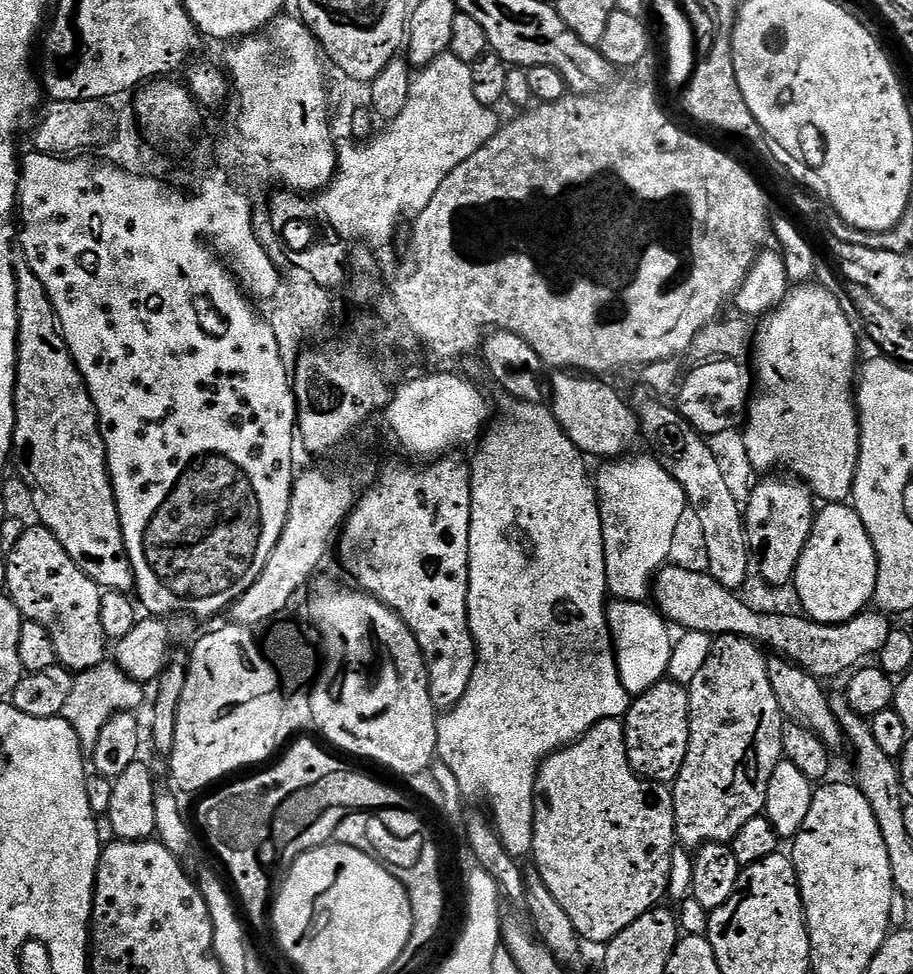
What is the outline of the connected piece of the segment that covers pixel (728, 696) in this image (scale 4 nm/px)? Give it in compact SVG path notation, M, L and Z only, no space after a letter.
M717 636L713 639L709 658L703 663L702 670L695 675L692 684L687 685L690 742L686 750L686 762L671 785L674 818L676 819L676 838L685 849L699 850L706 844L728 844L736 837L738 830L742 830L742 826L746 826L746 822L750 822L750 818L763 813L764 803L766 802L766 790L770 786L770 774L774 774L774 766L778 766L778 762L784 754L782 738L784 737L784 725L786 723L786 717L783 710L780 709L774 686L770 684L768 660L763 654L765 655L761 645L754 640L747 640L744 636Z

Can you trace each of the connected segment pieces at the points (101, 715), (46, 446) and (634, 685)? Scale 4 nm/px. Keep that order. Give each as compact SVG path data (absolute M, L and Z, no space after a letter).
M105 662L85 672L75 673L70 698L66 701L63 717L70 726L74 726L74 734L78 734L80 746L85 750L95 748L98 734L110 722L110 718L119 712L136 712L144 700L145 685L138 680L131 680L115 662Z
M26 262L16 264L16 289L18 290L18 310L20 311L20 317L18 318L18 338L16 339L16 393L14 394L14 402L16 403L16 425L14 426L14 434L12 435L12 456L14 457L14 468L17 468L15 471L18 473L18 476L24 480L26 486L33 492L35 519L39 521L43 527L49 528L54 534L54 538L58 538L58 542L62 542L66 554L70 554L70 558L74 558L74 562L79 568L82 569L95 584L100 585L101 589L131 593L136 587L136 576L132 572L132 563L128 557L126 542L122 534L120 515L118 514L118 506L116 505L116 495L112 489L112 476L108 473L108 455L106 454L106 446L104 445L104 436L100 433L100 419L96 413L94 402L90 398L90 390L86 386L83 374L78 370L78 366L70 354L68 343L62 334L62 326L58 322L58 314L46 294L46 286L42 286L42 282L38 279L38 274L34 274L34 270L30 270L30 266Z
M617 599L609 603L608 618L622 686L626 686L629 697L635 698L668 675L674 643L674 636L668 633L669 621L651 603Z

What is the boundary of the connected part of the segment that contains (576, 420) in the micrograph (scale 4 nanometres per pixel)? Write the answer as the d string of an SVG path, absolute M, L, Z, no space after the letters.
M560 370L556 377L550 380L550 407L556 413L556 420L564 433L576 443L581 452L592 456L608 456L604 458L620 458L636 440L636 435L641 435L641 425L635 411L630 407L629 401L619 396L608 384L603 384L603 379L589 378L584 374L573 374L568 370Z

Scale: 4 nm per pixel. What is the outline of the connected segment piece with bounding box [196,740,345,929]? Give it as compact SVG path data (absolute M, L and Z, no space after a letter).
M300 740L284 757L281 755L275 763L268 766L273 768L265 767L260 770L265 772L260 772L249 780L240 780L237 784L225 783L221 792L208 794L213 796L206 797L196 808L196 820L200 823L209 846L228 867L235 895L242 908L244 903L243 911L246 916L248 911L247 919L250 924L252 919L256 928L269 927L272 906L276 903L276 896L284 885L284 879L292 869L286 864L286 854L278 852L276 848L278 814L290 796L298 796L300 792L310 790L318 780L340 774L345 761L339 755L328 752L323 752L312 740Z

